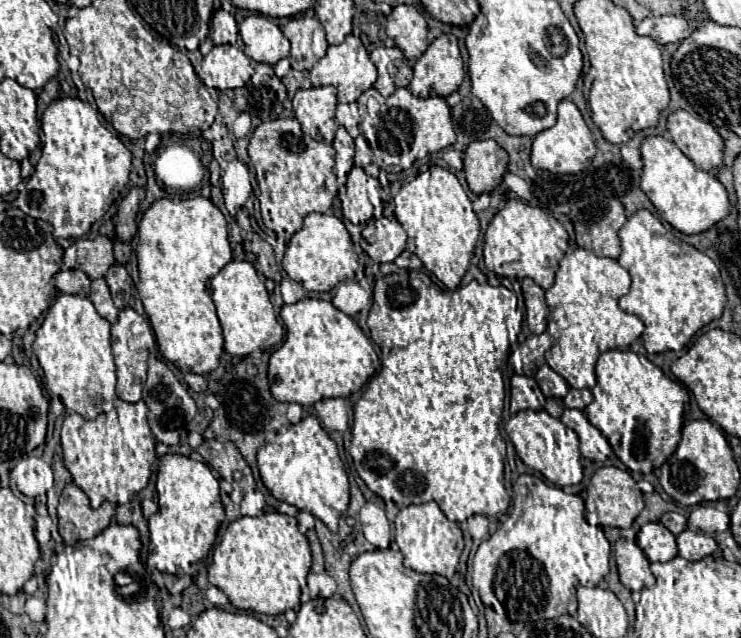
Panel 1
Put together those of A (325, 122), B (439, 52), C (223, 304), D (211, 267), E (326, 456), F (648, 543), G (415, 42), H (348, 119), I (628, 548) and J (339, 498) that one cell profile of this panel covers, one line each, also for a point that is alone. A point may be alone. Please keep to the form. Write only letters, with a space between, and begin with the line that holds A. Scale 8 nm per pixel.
A
B
C
D
E J
F
G
H
I

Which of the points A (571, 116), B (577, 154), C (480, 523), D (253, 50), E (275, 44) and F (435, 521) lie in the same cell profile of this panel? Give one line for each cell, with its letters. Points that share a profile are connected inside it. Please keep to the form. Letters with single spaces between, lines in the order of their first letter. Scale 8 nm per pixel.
A B
C
D E
F

